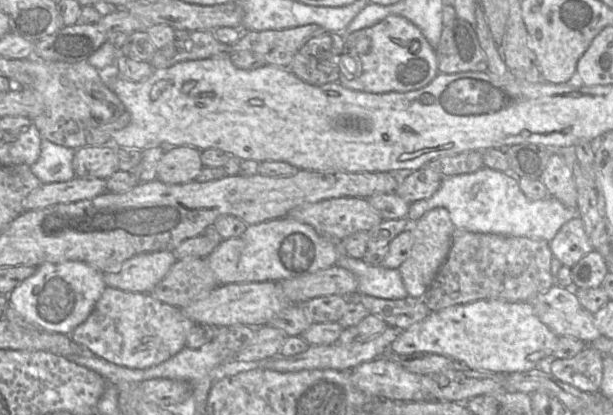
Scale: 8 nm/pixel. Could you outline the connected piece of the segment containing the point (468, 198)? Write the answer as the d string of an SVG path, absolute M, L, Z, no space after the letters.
M487 167L473 173L445 177L440 188L430 198L410 204L406 218L416 222L425 213L437 207L448 210L455 228L548 242L554 238L563 224L576 215L575 210L566 207L552 196L536 201L528 199L518 181L511 176L511 171L502 172Z

